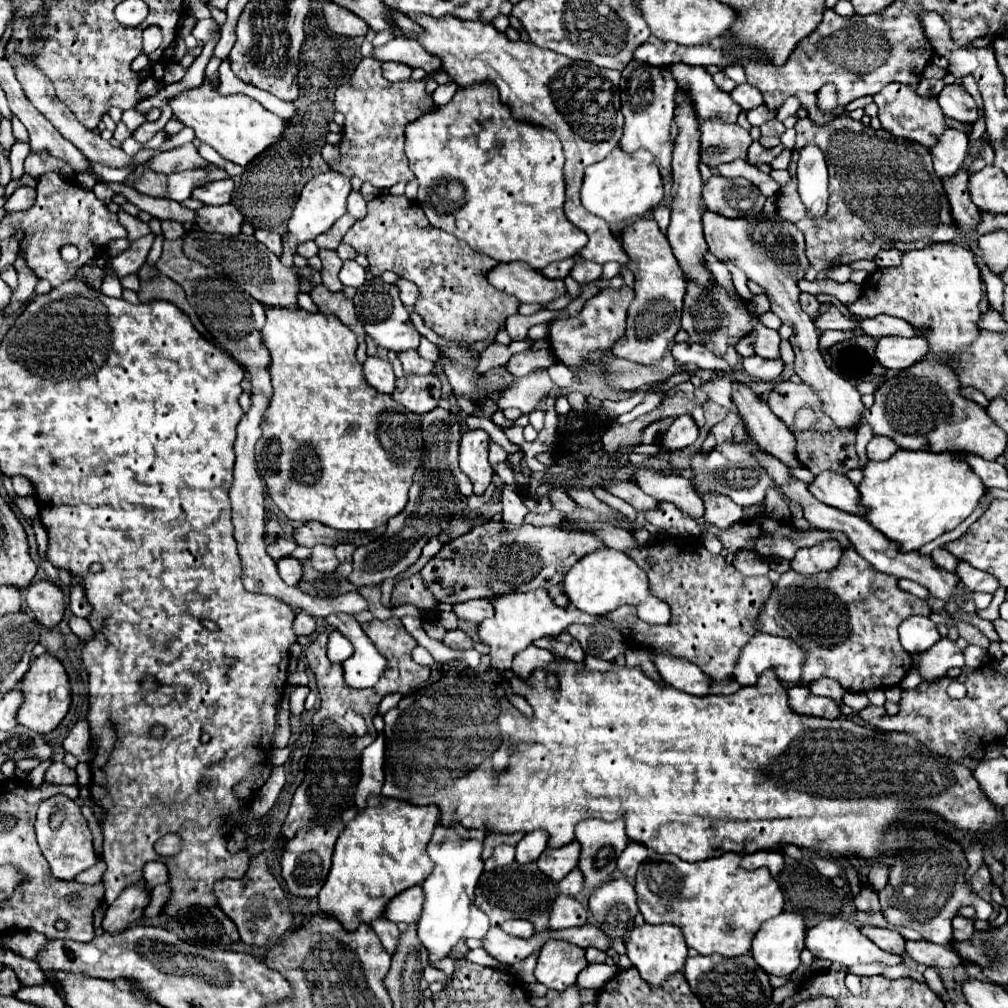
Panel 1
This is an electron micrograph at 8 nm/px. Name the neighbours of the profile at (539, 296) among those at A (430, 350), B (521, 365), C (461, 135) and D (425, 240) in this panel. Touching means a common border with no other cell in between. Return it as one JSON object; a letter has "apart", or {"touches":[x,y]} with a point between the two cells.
{"A":"apart","B":"apart","C":{"touches":[523,262]},"D":{"touches":[501,289]}}

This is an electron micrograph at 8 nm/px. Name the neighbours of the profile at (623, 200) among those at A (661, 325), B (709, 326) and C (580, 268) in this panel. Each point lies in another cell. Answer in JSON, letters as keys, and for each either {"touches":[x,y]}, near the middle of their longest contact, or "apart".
{"A":{"touches":[633,219]},"B":"apart","C":"apart"}

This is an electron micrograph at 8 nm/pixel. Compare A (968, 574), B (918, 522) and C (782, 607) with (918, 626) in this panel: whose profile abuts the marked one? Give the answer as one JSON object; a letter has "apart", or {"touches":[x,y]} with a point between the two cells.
{"A":"apart","B":"apart","C":{"touches":[898,634]}}

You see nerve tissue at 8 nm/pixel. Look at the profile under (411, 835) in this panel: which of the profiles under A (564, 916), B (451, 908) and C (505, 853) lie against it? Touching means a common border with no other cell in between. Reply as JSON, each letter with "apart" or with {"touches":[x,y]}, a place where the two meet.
{"A":"apart","B":{"touches":[429,855]},"C":"apart"}

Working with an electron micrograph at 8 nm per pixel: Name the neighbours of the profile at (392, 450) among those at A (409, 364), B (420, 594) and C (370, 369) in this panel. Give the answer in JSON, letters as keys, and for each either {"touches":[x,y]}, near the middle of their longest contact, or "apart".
{"A":"apart","B":"apart","C":{"touches":[372,385]}}

